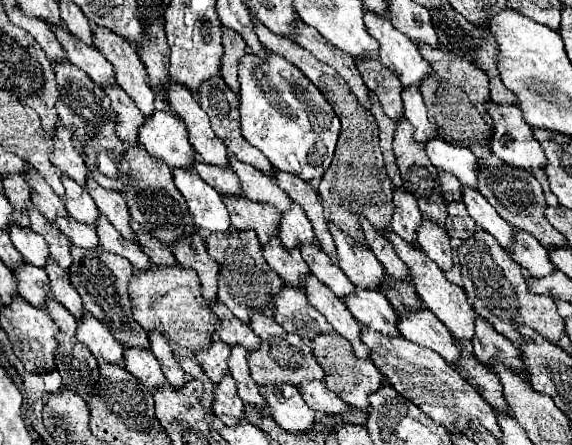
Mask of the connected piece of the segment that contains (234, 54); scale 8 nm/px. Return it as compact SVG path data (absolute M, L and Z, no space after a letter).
M225 29L223 31L223 67L221 67L221 77L225 79L225 83L229 85L229 89L233 93L239 91L239 81L237 81L237 63L239 59L247 53L247 45L241 39L241 35L237 31Z

